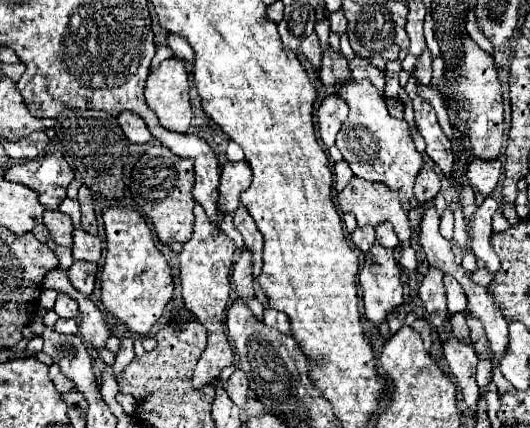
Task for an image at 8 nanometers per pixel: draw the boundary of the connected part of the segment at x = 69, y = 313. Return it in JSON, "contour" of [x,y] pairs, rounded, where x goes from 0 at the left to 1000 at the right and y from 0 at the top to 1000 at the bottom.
{"contour":[[[111,689],[100,727],[111,736],[111,745],[138,745],[149,736],[149,727],[142,717],[142,699],[134,699],[130,689]]]}

